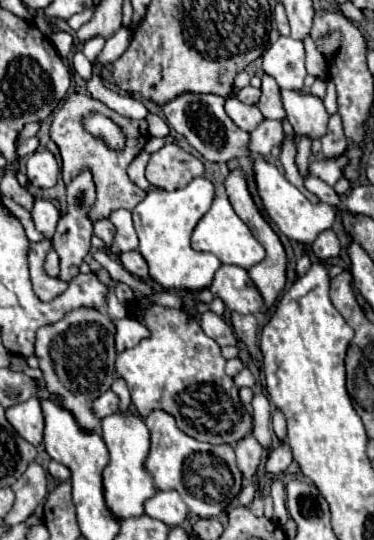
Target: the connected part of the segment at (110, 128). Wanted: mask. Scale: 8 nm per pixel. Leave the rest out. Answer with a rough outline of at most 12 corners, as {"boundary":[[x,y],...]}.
{"boundary":[[103,113],[83,117],[83,127],[109,149],[123,151],[123,129]]}

